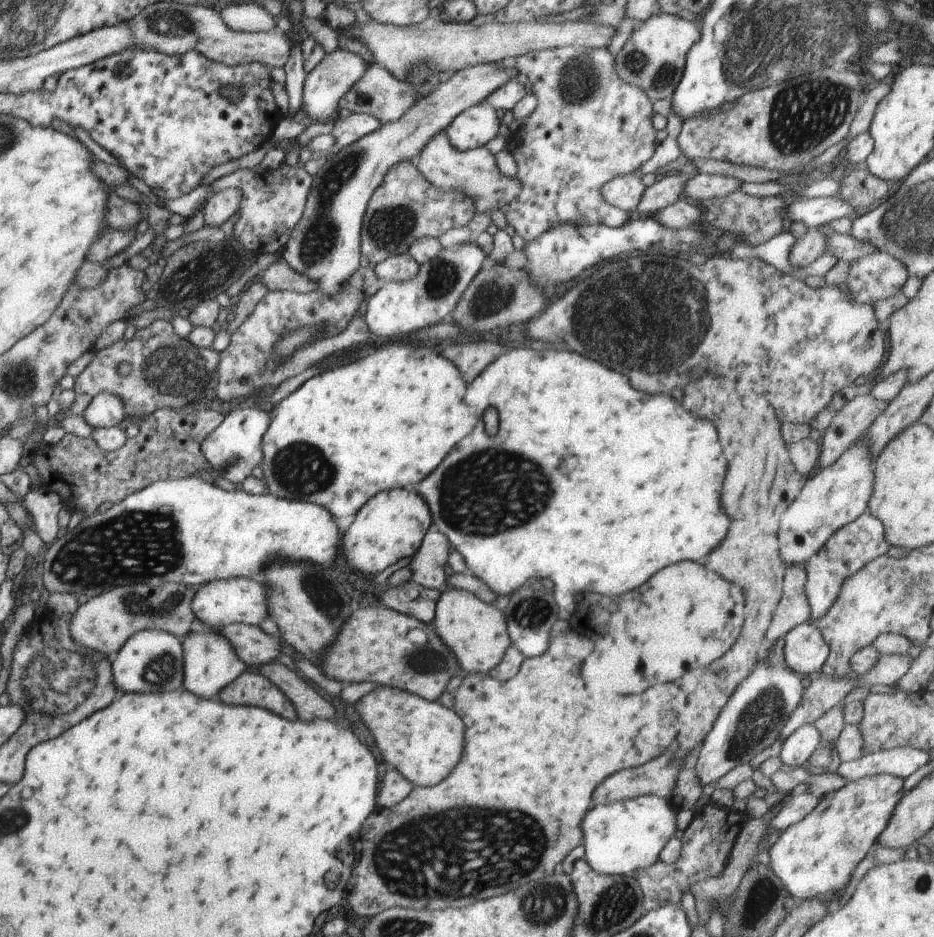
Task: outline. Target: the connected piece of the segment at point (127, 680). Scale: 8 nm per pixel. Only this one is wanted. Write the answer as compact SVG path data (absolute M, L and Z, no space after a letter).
M150 629L134 634L124 647L110 658L112 684L119 693L168 692L183 686L183 643L168 631Z

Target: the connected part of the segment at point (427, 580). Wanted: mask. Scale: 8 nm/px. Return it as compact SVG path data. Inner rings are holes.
M431 526L418 552L407 565L412 572L410 580L427 589L445 588L447 576L444 573L444 566L449 561L448 546L448 537Z

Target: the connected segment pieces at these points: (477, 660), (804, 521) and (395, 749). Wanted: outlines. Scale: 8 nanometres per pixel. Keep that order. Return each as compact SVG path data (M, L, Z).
M449 588L448 591L442 591L432 624L442 642L457 658L461 668L469 673L488 674L502 660L508 647L513 645L504 611L464 589Z
M868 430L852 443L836 462L812 474L802 487L792 506L786 510L780 532L778 548L786 566L802 563L816 554L826 541L846 523L856 520L866 510L874 486L875 461L869 447Z
M382 686L362 697L352 709L360 713L371 730L385 766L396 768L416 787L442 782L462 756L464 724L460 716L438 701L429 701L396 687Z

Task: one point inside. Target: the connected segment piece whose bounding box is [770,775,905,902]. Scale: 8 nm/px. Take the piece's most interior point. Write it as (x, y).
(815, 857)

